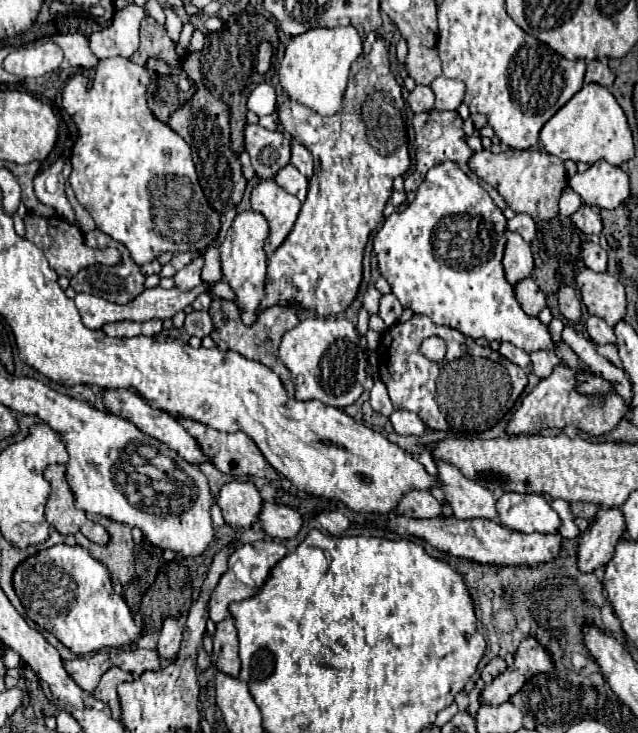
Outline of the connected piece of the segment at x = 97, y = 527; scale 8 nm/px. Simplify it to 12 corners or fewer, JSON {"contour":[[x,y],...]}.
{"contour":[[63,464],[47,466],[47,522],[61,534],[81,532],[105,546],[109,534],[75,508]]}

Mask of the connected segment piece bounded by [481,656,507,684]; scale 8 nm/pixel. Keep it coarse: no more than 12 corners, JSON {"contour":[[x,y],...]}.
{"contour":[[501,656],[493,658],[483,670],[481,678],[489,684],[507,668]]}

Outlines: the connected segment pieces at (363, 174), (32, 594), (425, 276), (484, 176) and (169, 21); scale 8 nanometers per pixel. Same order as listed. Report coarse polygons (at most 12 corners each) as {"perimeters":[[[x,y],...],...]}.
{"perimeters":[[[377,36],[343,108],[291,98],[317,158],[259,311],[343,312],[393,178],[409,170],[401,86]],[[57,544],[17,566],[27,616],[77,656],[143,636],[107,566]],[[455,162],[373,238],[413,314],[553,348],[505,282],[507,218]],[[481,150],[469,168],[513,212],[557,216],[567,172],[543,150]],[[165,8],[165,26],[171,40],[179,40],[183,22],[173,8]]]}

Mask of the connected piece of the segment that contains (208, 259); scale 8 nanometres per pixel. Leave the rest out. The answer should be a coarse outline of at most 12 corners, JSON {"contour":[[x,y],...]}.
{"contour":[[217,246],[207,248],[203,282],[221,282],[221,262]]}

